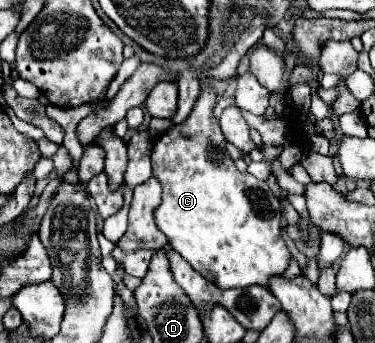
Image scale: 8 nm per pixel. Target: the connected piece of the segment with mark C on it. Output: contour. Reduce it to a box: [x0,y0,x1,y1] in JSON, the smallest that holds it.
[152,77,290,289]

